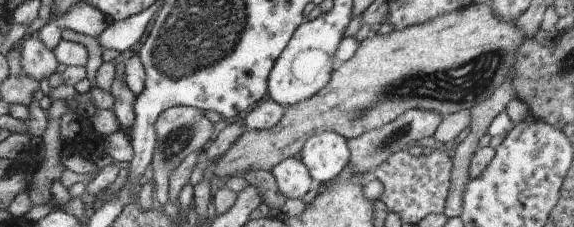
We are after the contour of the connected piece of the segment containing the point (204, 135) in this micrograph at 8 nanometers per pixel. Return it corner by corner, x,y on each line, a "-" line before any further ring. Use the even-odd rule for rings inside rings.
171,106
162,111
155,120
152,132
156,135
156,142
152,153
150,165
152,176
156,183
155,199
157,207
164,208
168,201
167,178
172,169
177,167
189,153
197,153
211,141
213,123
205,117
203,110
189,106

